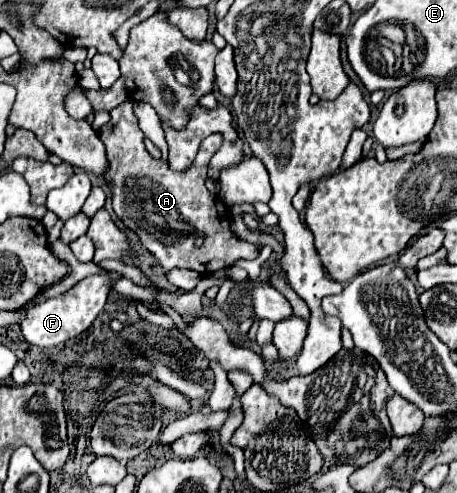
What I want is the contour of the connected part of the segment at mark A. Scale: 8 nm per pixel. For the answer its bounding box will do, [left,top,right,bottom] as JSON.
[98,100,258,274]

